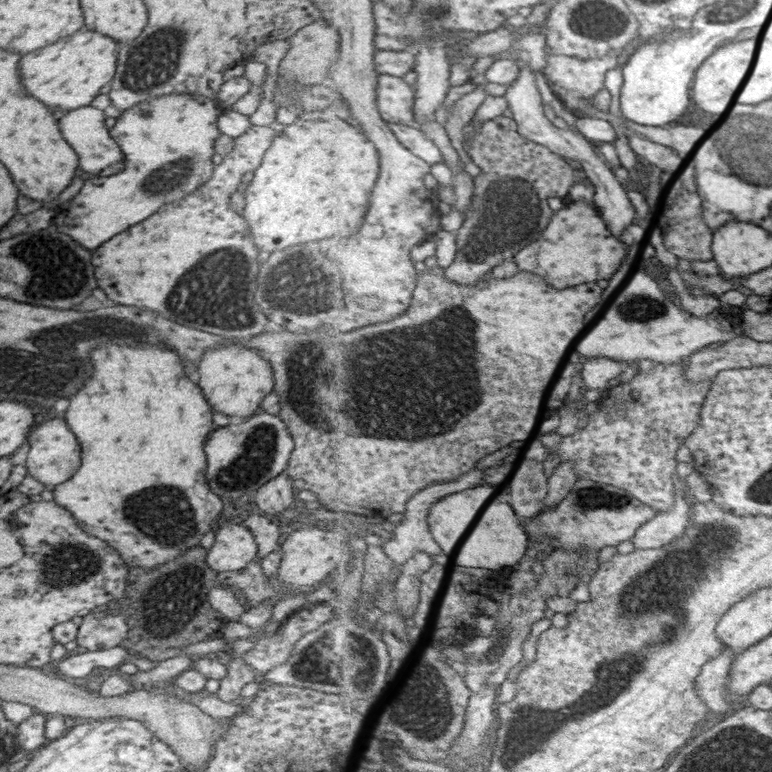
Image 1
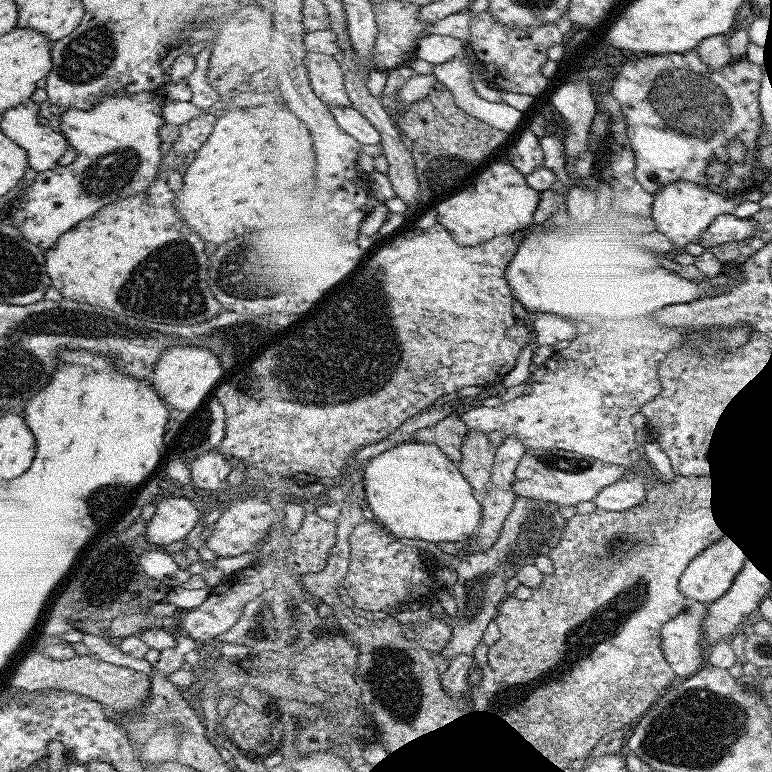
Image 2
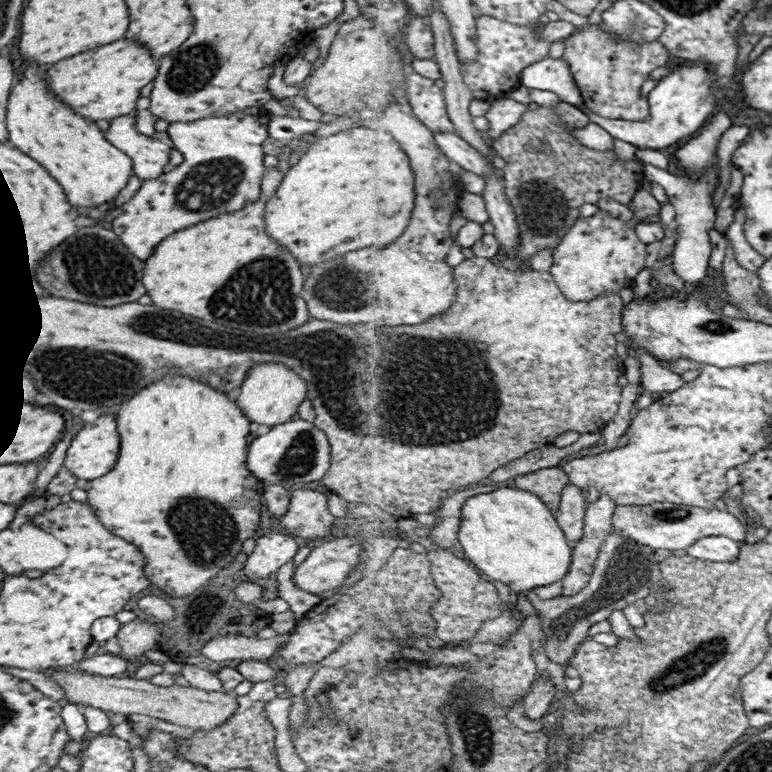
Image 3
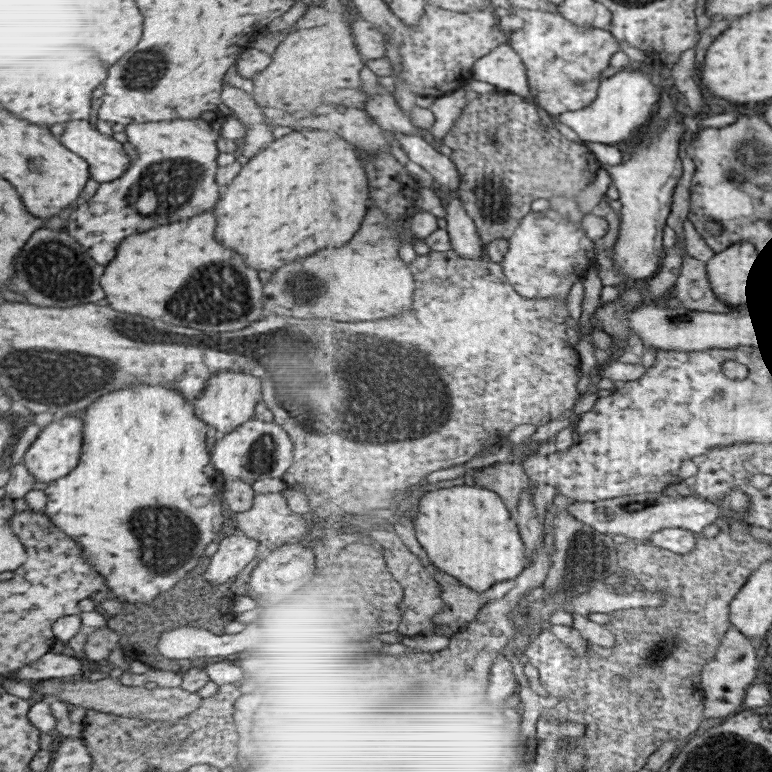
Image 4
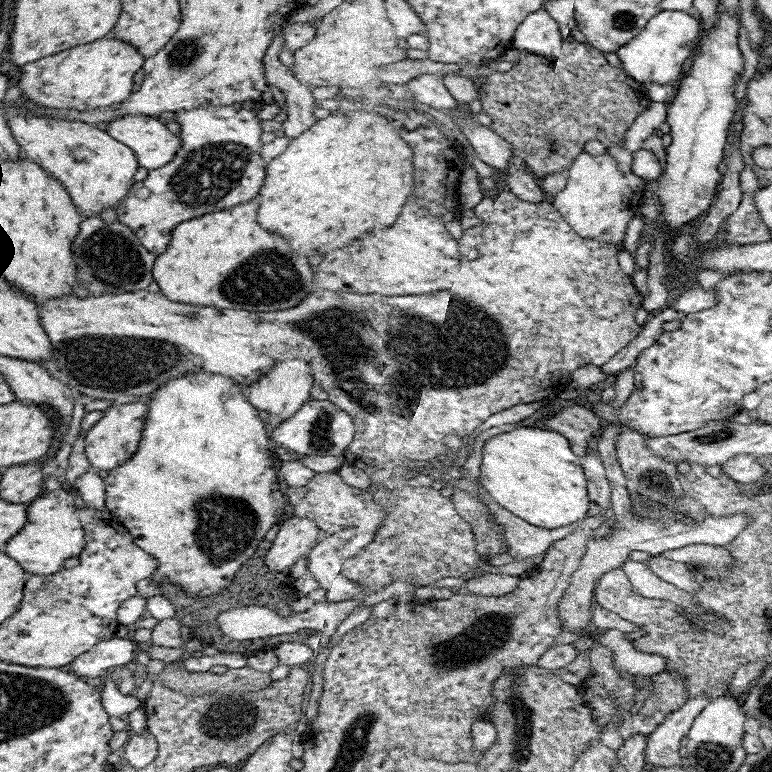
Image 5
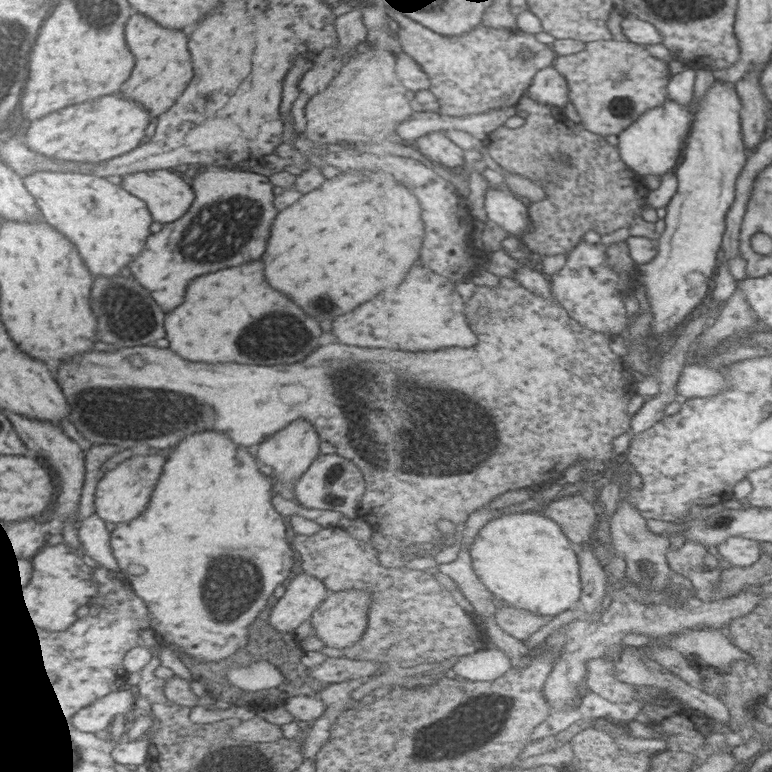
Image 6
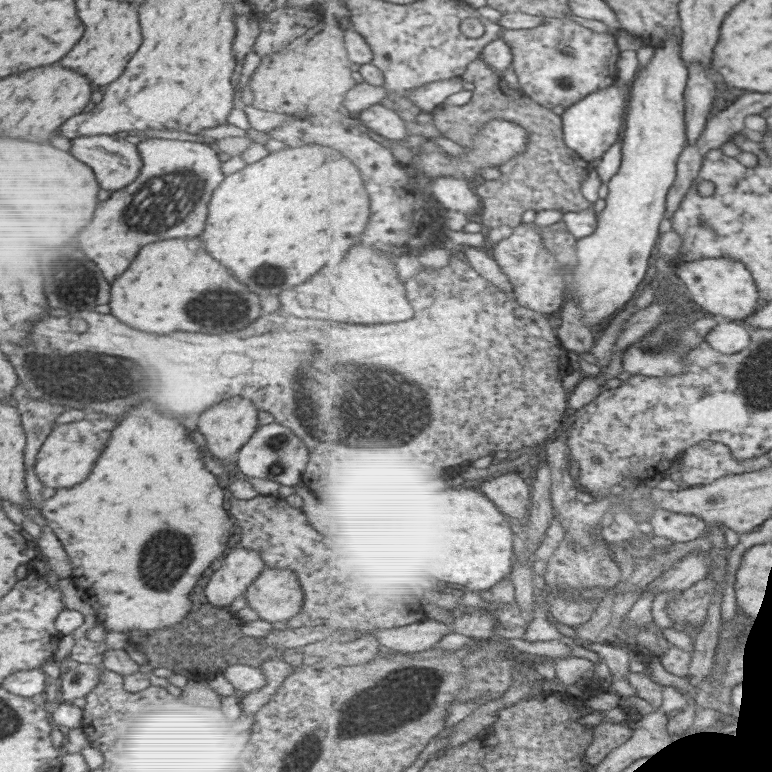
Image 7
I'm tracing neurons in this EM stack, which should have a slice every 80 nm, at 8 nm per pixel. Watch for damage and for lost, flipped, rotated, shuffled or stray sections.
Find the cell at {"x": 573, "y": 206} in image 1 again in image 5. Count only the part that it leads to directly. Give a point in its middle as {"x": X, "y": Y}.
{"x": 600, "y": 201}

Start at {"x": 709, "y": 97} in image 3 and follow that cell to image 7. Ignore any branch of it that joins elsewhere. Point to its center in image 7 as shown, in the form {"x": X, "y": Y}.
{"x": 592, "y": 126}

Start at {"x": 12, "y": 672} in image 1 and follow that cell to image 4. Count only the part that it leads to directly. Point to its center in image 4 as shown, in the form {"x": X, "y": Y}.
{"x": 155, "y": 705}

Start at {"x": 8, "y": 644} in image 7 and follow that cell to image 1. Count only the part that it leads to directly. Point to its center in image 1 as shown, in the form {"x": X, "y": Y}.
{"x": 1, "y": 617}

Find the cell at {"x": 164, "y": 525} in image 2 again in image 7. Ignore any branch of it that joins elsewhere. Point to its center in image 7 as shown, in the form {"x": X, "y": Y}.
{"x": 240, "y": 567}

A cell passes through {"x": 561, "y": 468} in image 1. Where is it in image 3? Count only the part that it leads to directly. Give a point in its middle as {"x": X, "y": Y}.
{"x": 599, "y": 526}

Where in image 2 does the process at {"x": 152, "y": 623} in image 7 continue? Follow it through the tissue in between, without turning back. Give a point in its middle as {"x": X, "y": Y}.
{"x": 100, "y": 482}

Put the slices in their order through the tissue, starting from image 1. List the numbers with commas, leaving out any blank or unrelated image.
1, 2, 3, 4, 5, 6, 7

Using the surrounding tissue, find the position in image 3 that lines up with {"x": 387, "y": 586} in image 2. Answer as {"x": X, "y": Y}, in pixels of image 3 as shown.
{"x": 474, "y": 623}

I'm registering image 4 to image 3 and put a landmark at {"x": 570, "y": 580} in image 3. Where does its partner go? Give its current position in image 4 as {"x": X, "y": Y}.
{"x": 530, "y": 574}

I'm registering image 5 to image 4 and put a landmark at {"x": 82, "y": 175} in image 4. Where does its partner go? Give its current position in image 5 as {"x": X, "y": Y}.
{"x": 126, "y": 160}

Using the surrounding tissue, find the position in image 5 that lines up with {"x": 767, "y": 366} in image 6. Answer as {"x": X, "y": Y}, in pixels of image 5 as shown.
{"x": 769, "y": 277}

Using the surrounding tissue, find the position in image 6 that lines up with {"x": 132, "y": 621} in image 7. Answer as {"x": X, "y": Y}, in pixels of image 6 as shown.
{"x": 199, "y": 656}

